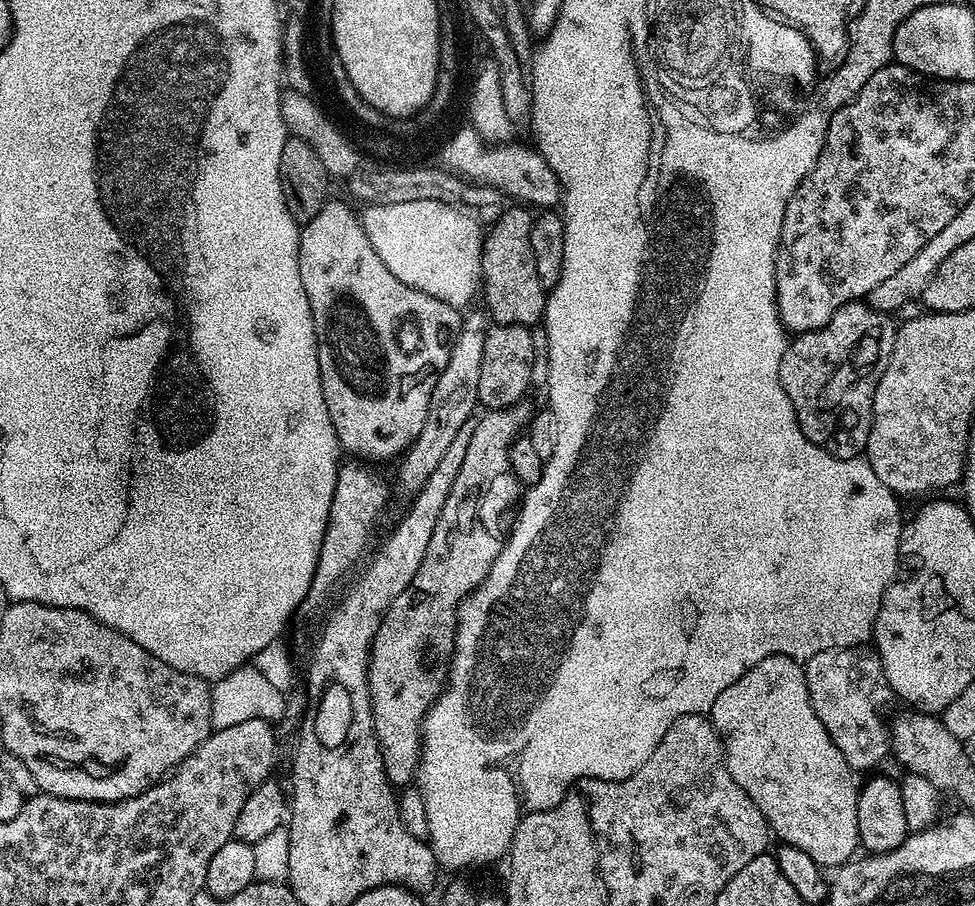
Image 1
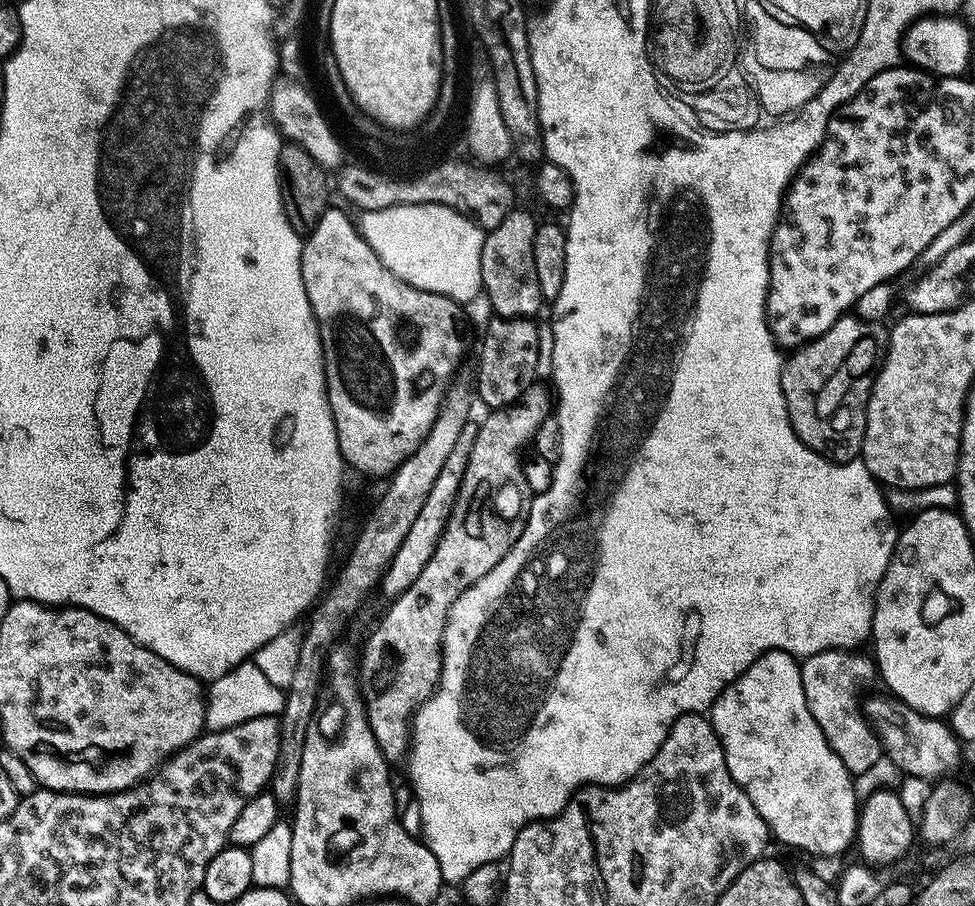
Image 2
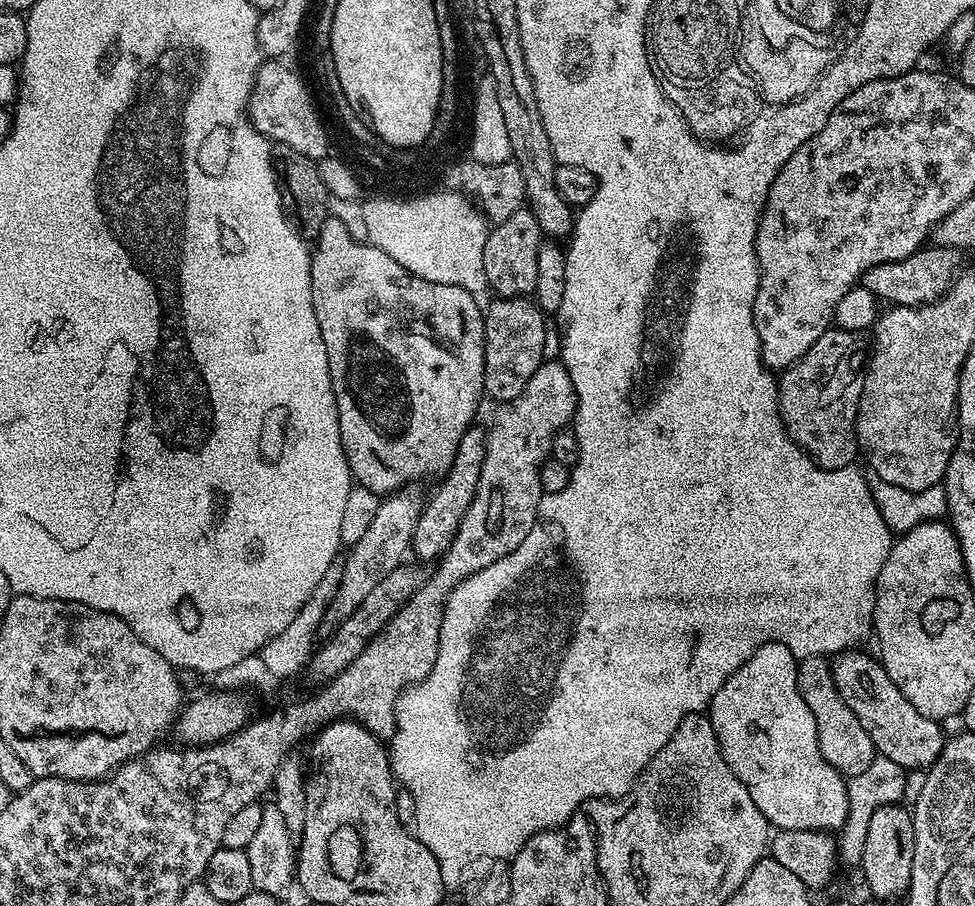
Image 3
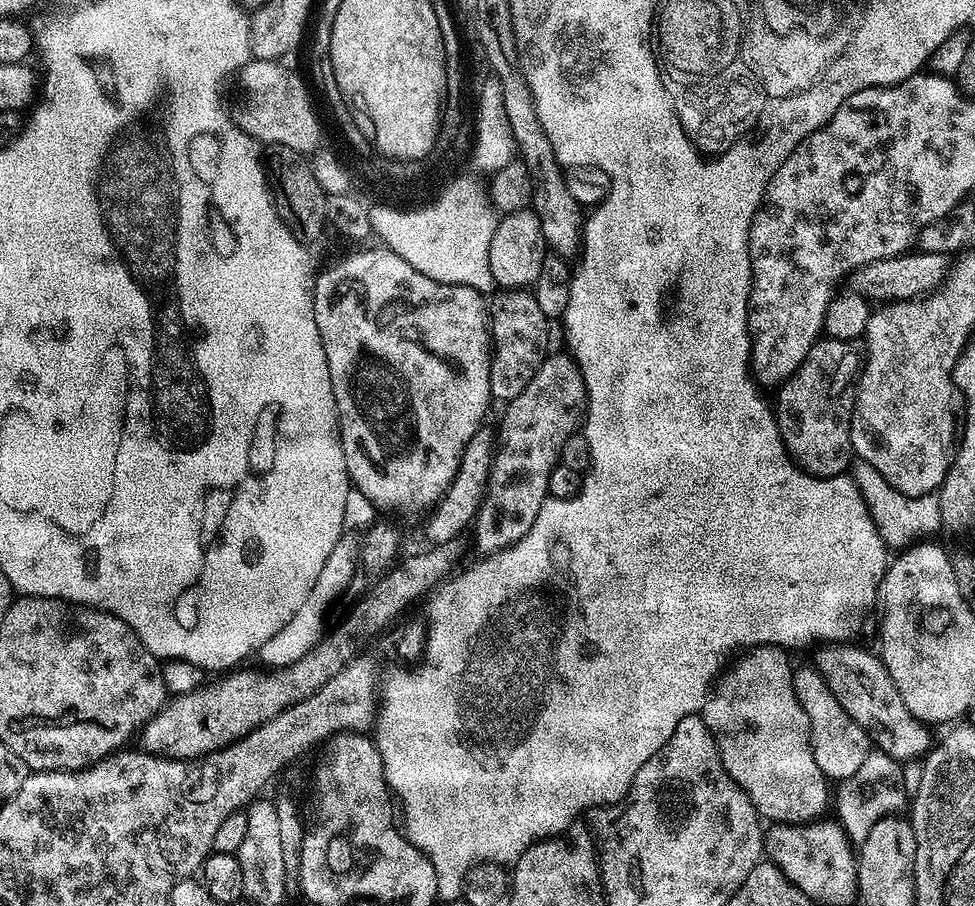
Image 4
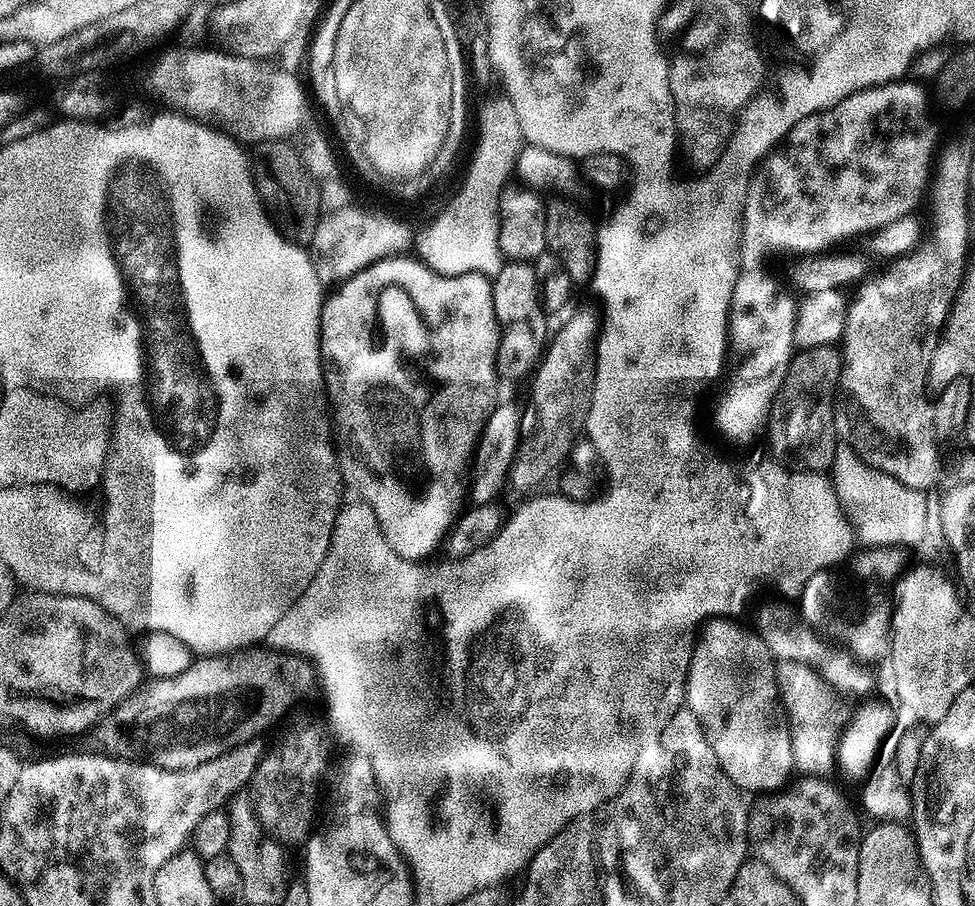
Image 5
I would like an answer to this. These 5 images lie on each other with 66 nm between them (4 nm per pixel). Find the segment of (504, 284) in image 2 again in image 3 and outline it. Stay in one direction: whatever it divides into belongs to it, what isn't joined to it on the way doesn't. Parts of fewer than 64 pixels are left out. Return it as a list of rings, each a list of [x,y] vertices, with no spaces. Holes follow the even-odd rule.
[[[530,210],[511,214],[507,220],[495,225],[489,231],[484,247],[484,269],[488,288],[497,297],[527,297],[535,293],[538,282],[538,250],[542,243],[542,233],[538,218]]]

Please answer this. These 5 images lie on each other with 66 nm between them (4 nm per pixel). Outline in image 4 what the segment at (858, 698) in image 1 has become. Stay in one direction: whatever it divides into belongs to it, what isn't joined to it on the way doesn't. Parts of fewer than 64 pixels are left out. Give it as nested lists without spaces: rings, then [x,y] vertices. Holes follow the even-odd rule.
[[[815,666],[807,667],[797,667],[793,671],[794,694],[802,710],[806,710],[806,718],[810,718],[813,724],[810,739],[814,762],[818,762],[818,770],[822,770],[822,774],[829,781],[839,782],[857,773],[859,766],[862,765],[863,759],[870,751],[868,733],[862,726],[858,726],[858,722],[854,722],[854,718],[850,718],[850,714],[846,714],[846,710],[842,710],[838,698],[834,698],[830,686],[826,686],[820,671]]]

